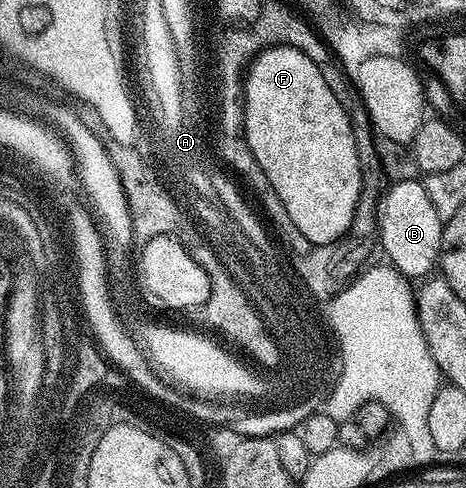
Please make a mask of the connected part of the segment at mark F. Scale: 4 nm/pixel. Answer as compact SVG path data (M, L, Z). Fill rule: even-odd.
M268 48L265 52L261 52L258 56L253 57L247 71L244 73L243 119L243 139L245 144L250 148L251 154L255 156L255 160L259 162L259 166L262 167L263 173L267 176L267 182L274 188L279 202L282 203L281 212L284 215L289 215L289 220L297 227L298 234L303 239L310 240L309 244L313 246L331 244L340 240L348 232L352 224L352 218L355 216L356 203L359 202L359 157L356 154L355 137L352 134L348 114L344 106L340 104L339 98L335 98L335 94L331 94L331 86L327 86L327 82L323 82L323 74L319 74L319 66L315 66L315 62L311 62L311 58L307 58L307 54L303 54L294 48Z

